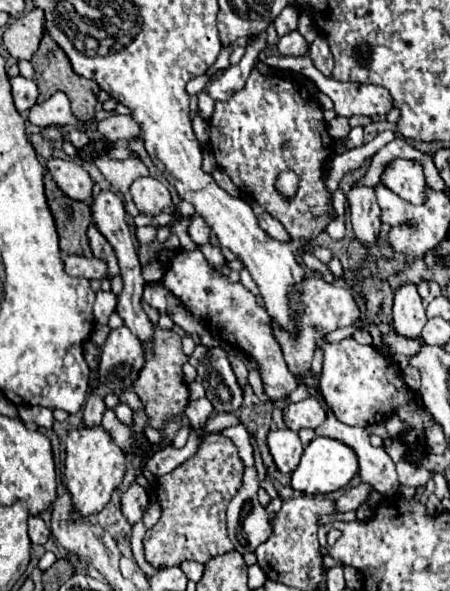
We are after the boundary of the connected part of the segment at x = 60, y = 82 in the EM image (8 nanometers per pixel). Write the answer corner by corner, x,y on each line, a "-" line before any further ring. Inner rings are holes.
45,33
45,37
41,39
41,45
39,49
35,51
35,55
31,57
31,65
35,69
35,75
33,75
33,81
37,83
39,87
39,103
45,103
55,91
63,91
69,101
71,101
71,111
73,115
79,119
79,121
91,121
95,117
95,107
99,103
99,85
95,81
89,81
89,79
83,79
79,77
71,63
69,63
69,57
65,55
65,51

